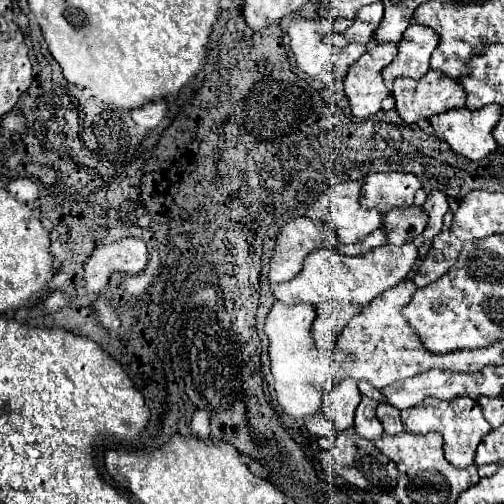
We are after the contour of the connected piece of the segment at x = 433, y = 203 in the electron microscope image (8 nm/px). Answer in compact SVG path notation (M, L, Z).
M434 190L434 192L428 194L422 208L430 216L430 224L428 224L428 228L426 228L426 232L422 236L424 236L424 240L432 240L442 230L442 216L448 212L448 198L446 198L444 192Z

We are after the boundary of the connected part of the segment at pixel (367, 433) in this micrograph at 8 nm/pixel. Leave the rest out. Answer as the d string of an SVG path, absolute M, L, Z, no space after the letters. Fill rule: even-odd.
M362 396L356 410L356 432L368 440L374 440L376 436L380 436L380 432L384 432L382 424L376 418L376 406L378 406L376 400Z

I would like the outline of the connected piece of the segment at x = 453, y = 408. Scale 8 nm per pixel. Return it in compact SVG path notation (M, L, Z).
M458 396L452 400L426 398L422 404L402 410L402 422L404 422L404 430L412 434L428 434L432 430L440 432L444 436L446 460L456 468L468 468L470 464L474 464L478 444L492 430L486 418L482 416L480 404L468 396Z

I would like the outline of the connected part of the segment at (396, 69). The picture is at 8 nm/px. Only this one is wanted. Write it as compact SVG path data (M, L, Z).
M410 24L404 32L404 40L398 46L398 56L382 72L386 84L400 78L422 78L428 72L430 54L438 46L438 34L432 28Z

